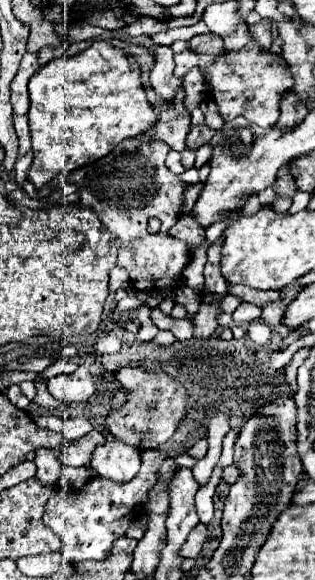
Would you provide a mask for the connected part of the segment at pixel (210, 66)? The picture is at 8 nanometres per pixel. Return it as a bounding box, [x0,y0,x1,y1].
[175,42,293,126]

